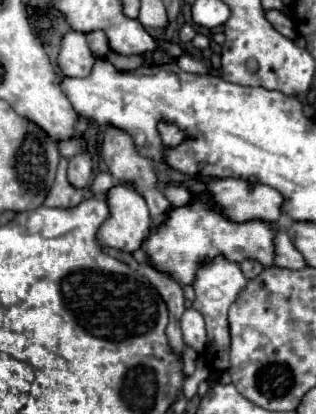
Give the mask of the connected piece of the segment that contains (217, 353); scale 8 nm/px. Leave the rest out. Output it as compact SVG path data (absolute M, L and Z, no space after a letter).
M224 256L212 258L212 262L206 262L198 266L196 278L192 282L192 288L196 292L196 298L192 306L204 314L206 330L208 330L208 344L206 344L206 360L216 372L224 372L228 368L228 354L230 354L230 330L228 330L228 308L238 298L240 290L246 286L246 278L236 262L226 260Z

